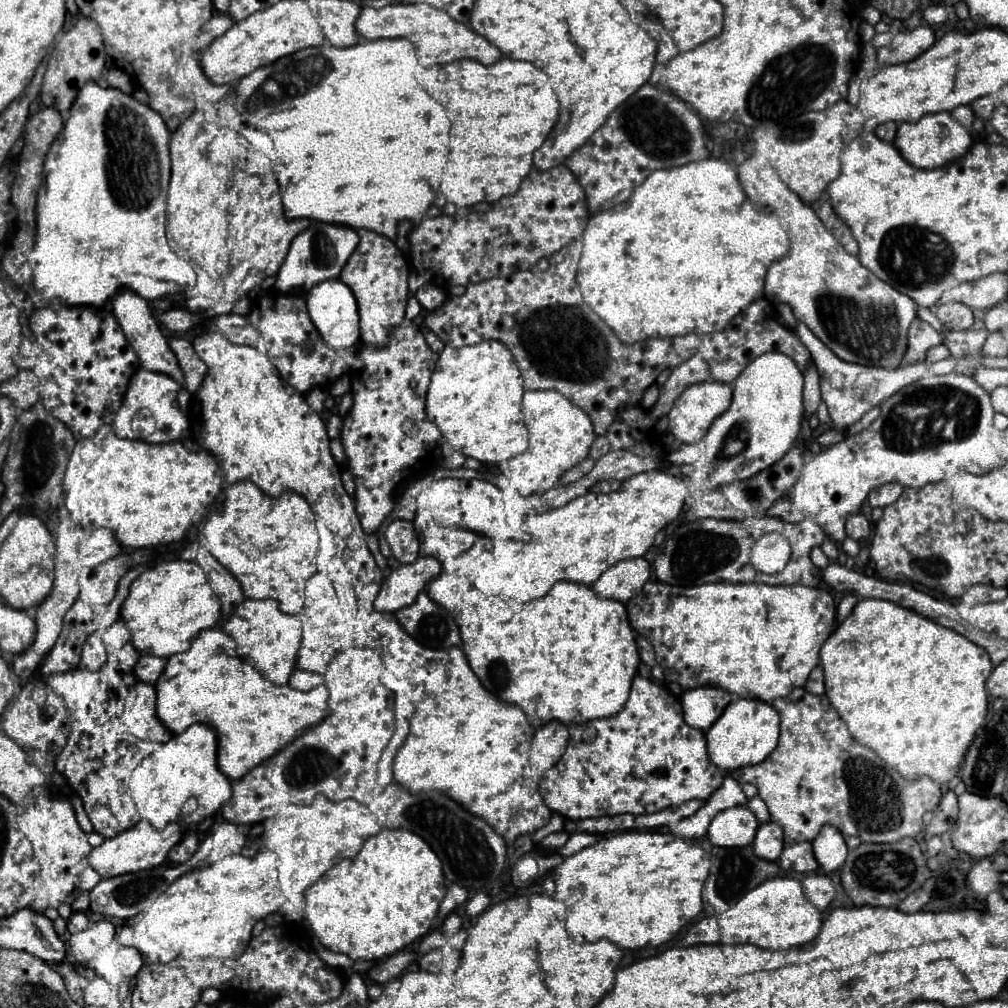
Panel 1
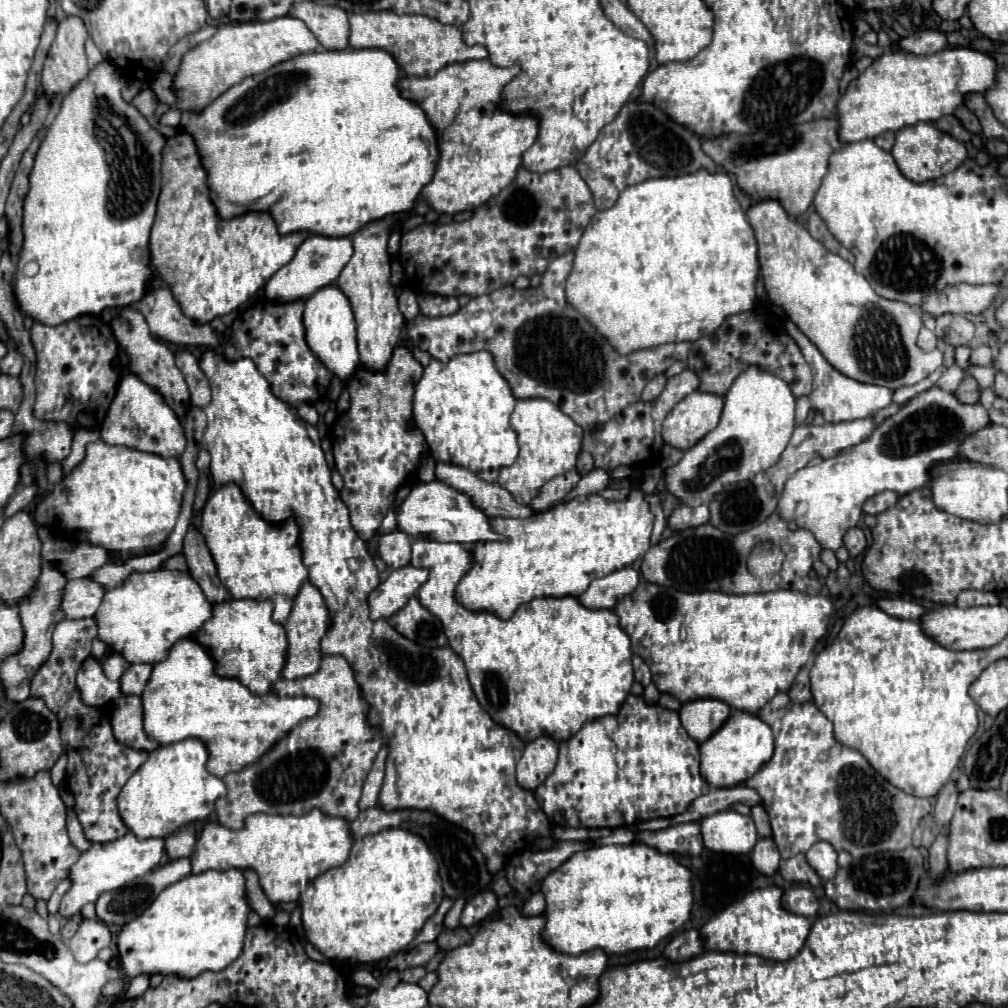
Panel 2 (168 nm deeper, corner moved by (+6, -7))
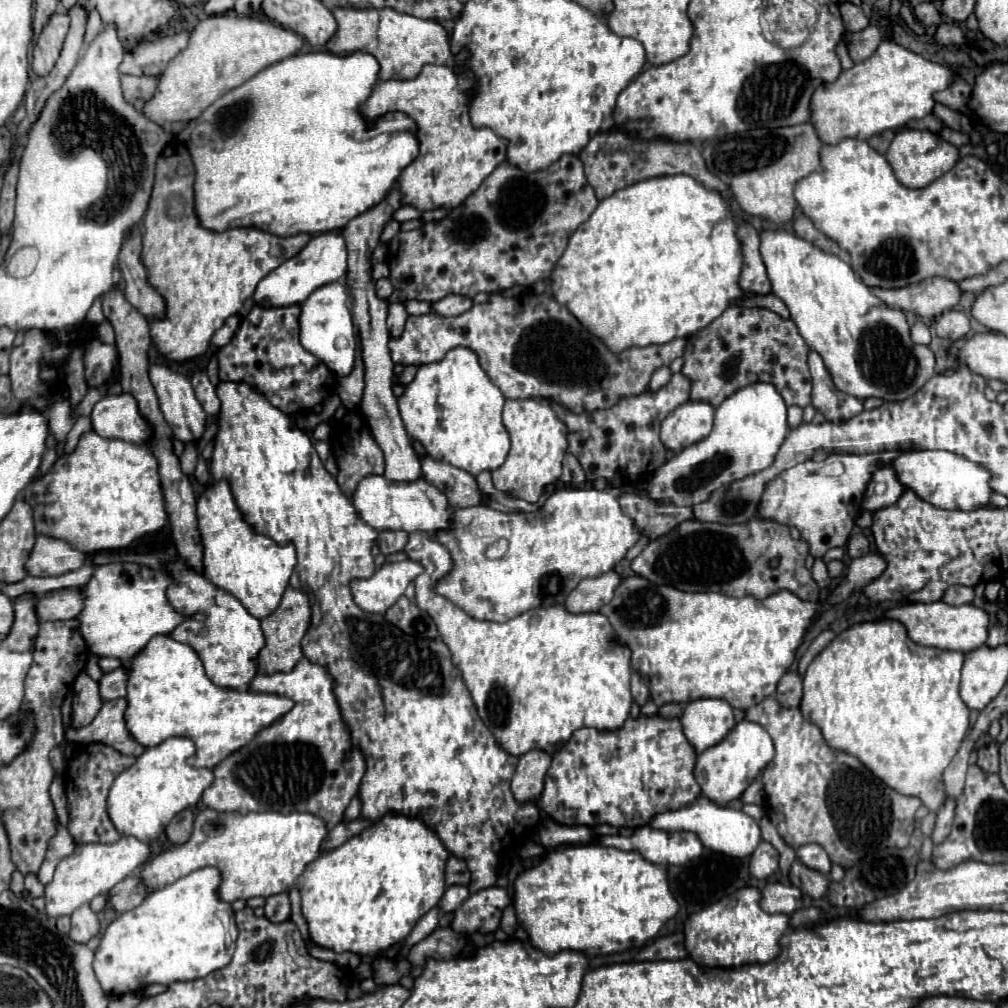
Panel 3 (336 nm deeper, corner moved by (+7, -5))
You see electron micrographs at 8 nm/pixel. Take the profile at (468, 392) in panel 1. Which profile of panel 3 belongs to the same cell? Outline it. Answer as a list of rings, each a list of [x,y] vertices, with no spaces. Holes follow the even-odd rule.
[[[453,348],[451,352],[447,352],[443,360],[419,366],[413,382],[405,386],[405,392],[399,398],[399,412],[409,436],[419,440],[431,458],[447,460],[449,464],[455,464],[457,468],[471,472],[473,476],[477,476],[483,470],[499,468],[509,454],[511,440],[501,418],[503,406],[503,392],[489,380],[489,376],[479,364],[477,354],[471,348]]]

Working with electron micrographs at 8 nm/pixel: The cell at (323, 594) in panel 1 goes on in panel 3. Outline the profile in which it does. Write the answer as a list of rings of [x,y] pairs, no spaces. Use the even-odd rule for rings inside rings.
[[[287,588],[283,594],[283,600],[279,604],[279,608],[275,610],[275,614],[267,616],[261,620],[261,628],[263,634],[267,636],[267,644],[263,648],[263,652],[259,652],[259,670],[265,674],[275,674],[275,672],[291,672],[297,662],[303,658],[303,648],[301,648],[301,640],[307,634],[311,626],[311,602],[309,596],[301,590],[295,588]]]

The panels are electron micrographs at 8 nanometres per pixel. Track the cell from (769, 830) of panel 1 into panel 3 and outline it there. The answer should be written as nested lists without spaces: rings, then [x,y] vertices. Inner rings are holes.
[[[761,842],[755,852],[751,854],[751,864],[749,870],[755,878],[765,880],[767,876],[771,876],[779,866],[779,854],[777,850],[769,844],[769,842]]]

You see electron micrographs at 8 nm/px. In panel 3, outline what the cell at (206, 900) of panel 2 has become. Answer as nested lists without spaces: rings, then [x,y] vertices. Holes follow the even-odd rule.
[[[199,868],[155,890],[143,904],[117,916],[103,932],[95,954],[95,976],[107,996],[141,992],[149,984],[197,980],[227,966],[235,952],[237,924],[231,904],[219,898],[223,878],[217,868]]]

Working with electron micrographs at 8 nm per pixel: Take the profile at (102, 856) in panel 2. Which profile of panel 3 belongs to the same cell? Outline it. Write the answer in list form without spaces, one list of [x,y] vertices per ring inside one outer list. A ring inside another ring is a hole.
[[[121,836],[113,844],[77,844],[75,852],[57,864],[53,882],[45,886],[47,914],[53,918],[71,916],[79,906],[89,904],[99,894],[107,894],[115,884],[141,868],[149,856],[149,844],[137,840],[135,836]]]

